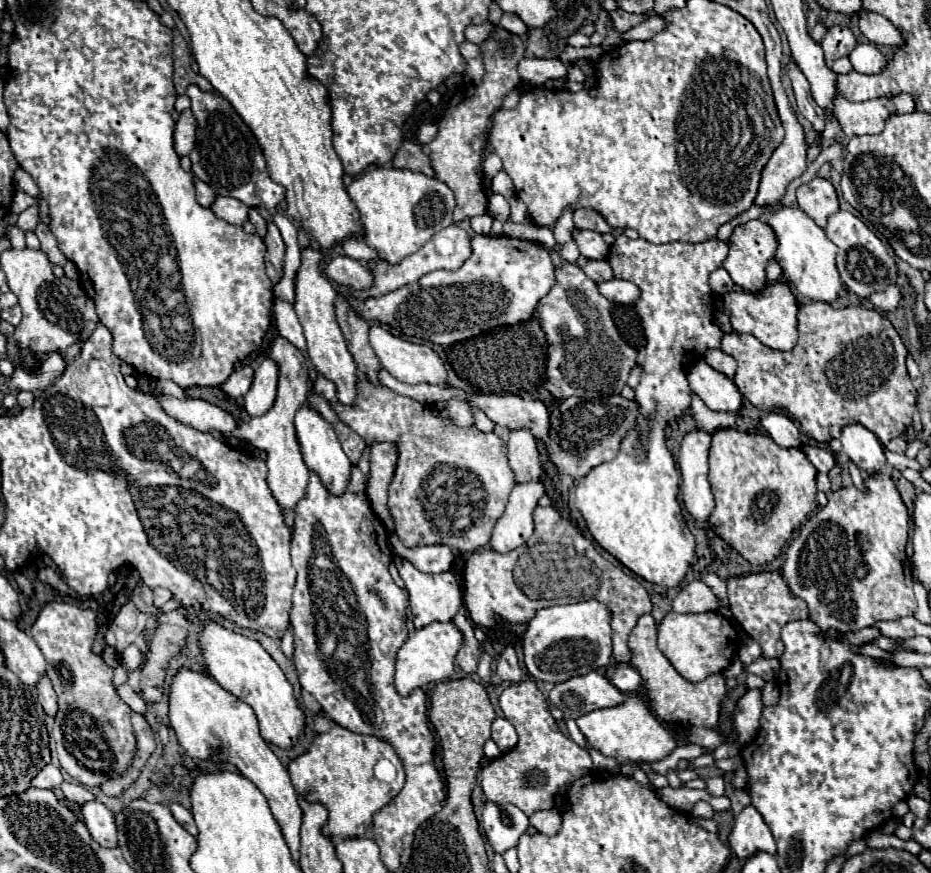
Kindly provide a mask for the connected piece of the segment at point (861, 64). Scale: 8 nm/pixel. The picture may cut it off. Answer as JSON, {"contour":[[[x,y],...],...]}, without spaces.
{"contour":[[[857,44],[849,54],[851,66],[859,74],[879,74],[887,66],[887,58],[879,52],[875,44]]]}

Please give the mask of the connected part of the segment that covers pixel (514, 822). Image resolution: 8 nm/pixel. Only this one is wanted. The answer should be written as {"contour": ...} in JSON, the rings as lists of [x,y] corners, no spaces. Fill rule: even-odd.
{"contour":[[[487,802],[483,808],[483,828],[491,848],[497,854],[505,854],[519,844],[519,838],[529,828],[529,818],[517,806],[493,806]]]}

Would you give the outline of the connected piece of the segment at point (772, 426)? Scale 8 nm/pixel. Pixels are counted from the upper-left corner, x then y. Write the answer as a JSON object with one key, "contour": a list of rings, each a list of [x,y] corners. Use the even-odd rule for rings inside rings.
{"contour":[[[769,412],[767,416],[761,418],[761,426],[769,432],[769,436],[781,448],[799,448],[801,446],[801,432],[789,416],[785,416],[781,412]]]}

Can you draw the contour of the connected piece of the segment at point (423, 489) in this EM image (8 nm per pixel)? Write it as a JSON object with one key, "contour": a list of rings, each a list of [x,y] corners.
{"contour":[[[317,374],[313,390],[333,406],[335,414],[343,424],[357,432],[367,444],[391,442],[397,446],[397,466],[395,476],[389,484],[389,514],[395,522],[395,534],[405,544],[405,548],[445,544],[451,546],[459,556],[467,556],[475,550],[487,546],[491,538],[491,528],[501,518],[507,498],[515,486],[513,472],[507,464],[507,444],[497,432],[481,432],[475,426],[459,428],[449,418],[443,418],[435,408],[421,404],[413,398],[405,398],[387,386],[373,384],[369,378],[357,380],[357,396],[353,406],[345,406],[337,400],[335,384]]]}

